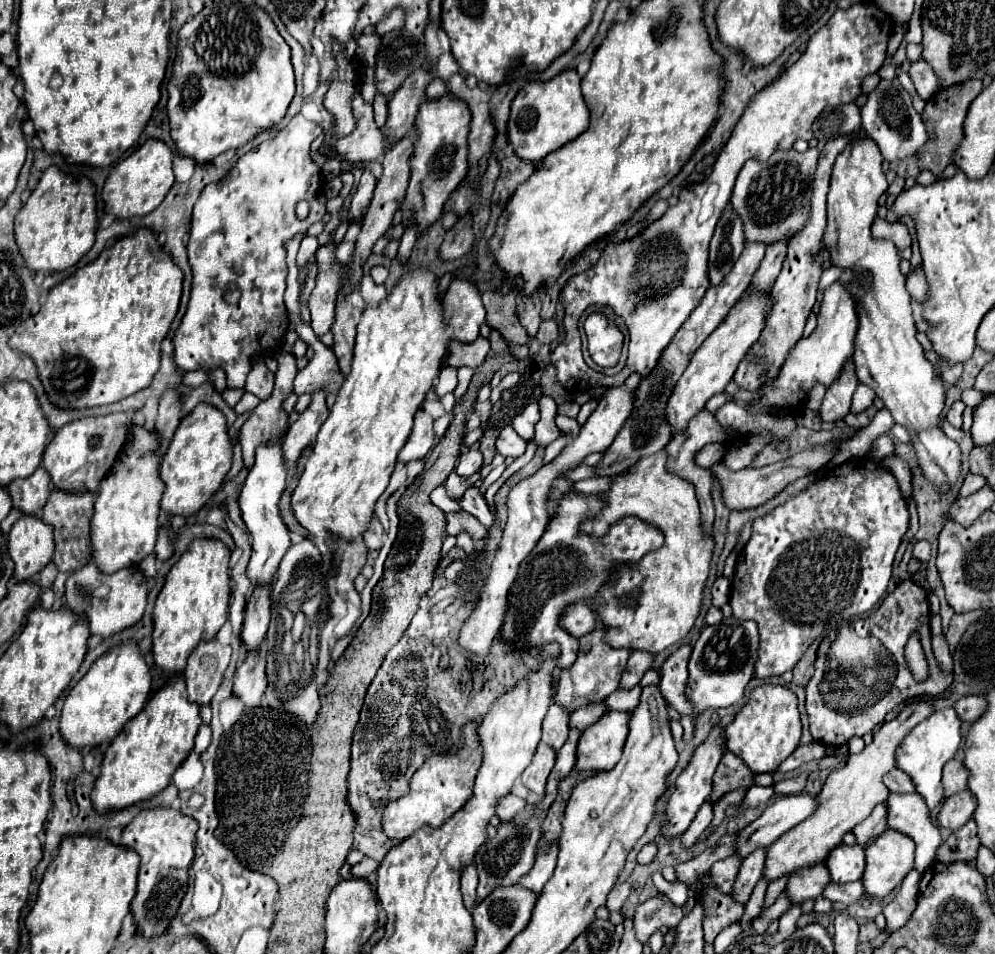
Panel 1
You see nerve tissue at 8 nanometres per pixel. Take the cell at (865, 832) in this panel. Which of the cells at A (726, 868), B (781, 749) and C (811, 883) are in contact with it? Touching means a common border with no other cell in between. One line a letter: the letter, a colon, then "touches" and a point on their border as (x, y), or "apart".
A: apart
B: apart
C: apart

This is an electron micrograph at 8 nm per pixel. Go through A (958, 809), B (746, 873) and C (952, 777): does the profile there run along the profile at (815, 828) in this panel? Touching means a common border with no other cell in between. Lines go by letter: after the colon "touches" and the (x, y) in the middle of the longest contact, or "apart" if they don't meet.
A: apart
B: touches (764, 863)
C: apart

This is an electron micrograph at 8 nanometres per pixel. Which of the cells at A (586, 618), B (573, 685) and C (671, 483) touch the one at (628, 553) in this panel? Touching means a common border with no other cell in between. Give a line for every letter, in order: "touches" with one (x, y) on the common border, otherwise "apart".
A: touches (563, 614)
B: touches (576, 657)
C: touches (608, 529)

